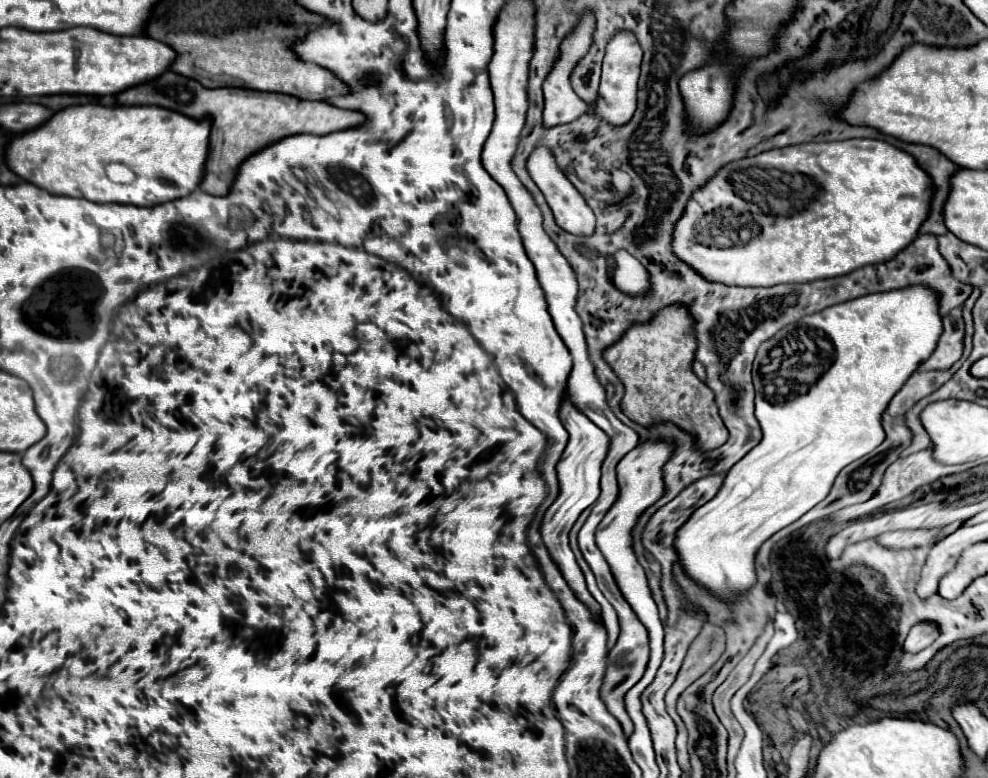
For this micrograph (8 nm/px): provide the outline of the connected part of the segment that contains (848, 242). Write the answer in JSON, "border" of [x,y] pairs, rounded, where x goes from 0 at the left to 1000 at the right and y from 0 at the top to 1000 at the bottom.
{"border":[[[855,179],[855,181],[841,181],[841,184],[815,184],[815,186],[801,186],[793,192],[780,192],[774,197],[768,197],[764,202],[754,202],[742,210],[736,210],[730,220],[724,222],[724,228],[695,261],[695,269],[689,279],[689,287],[685,287],[683,294],[683,310],[681,323],[697,338],[703,341],[703,346],[718,361],[730,361],[734,366],[750,366],[750,369],[778,369],[786,364],[819,364],[825,359],[839,359],[857,353],[865,346],[871,346],[876,341],[886,341],[892,335],[904,333],[910,323],[920,317],[922,310],[930,302],[930,292],[938,284],[940,269],[942,269],[942,228],[928,212],[928,207],[890,179]]]}

